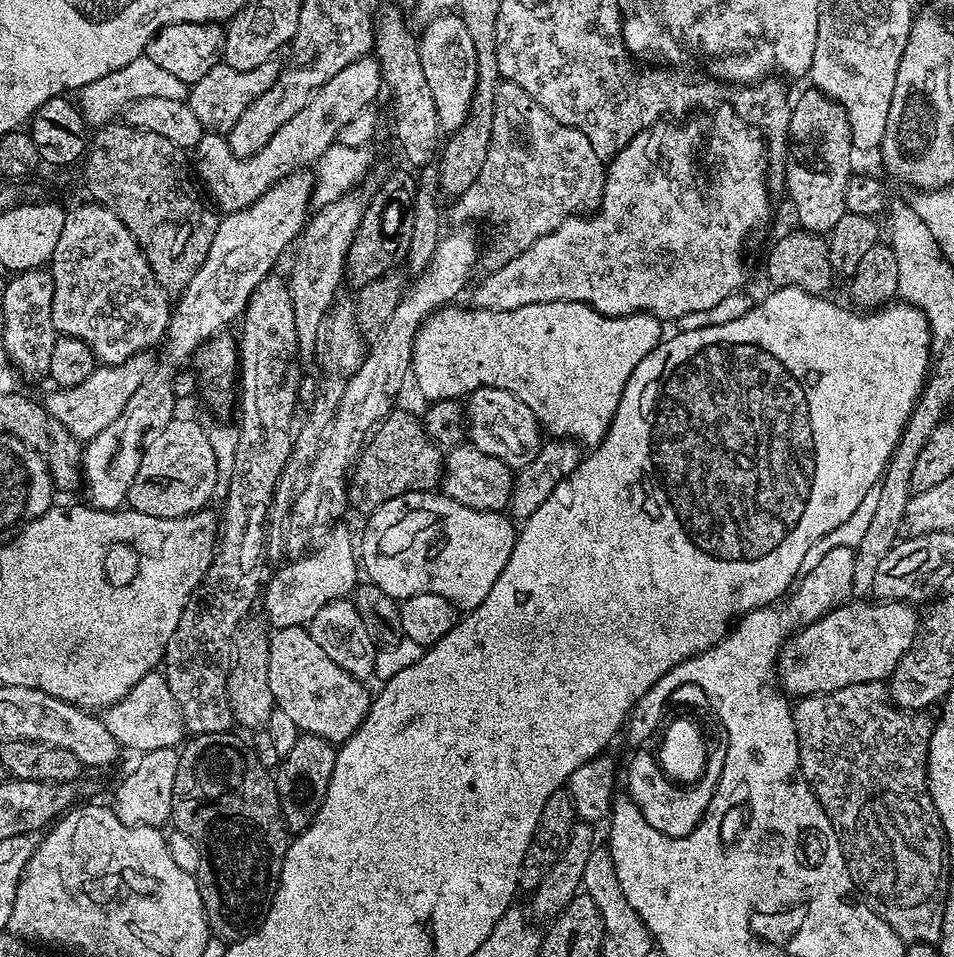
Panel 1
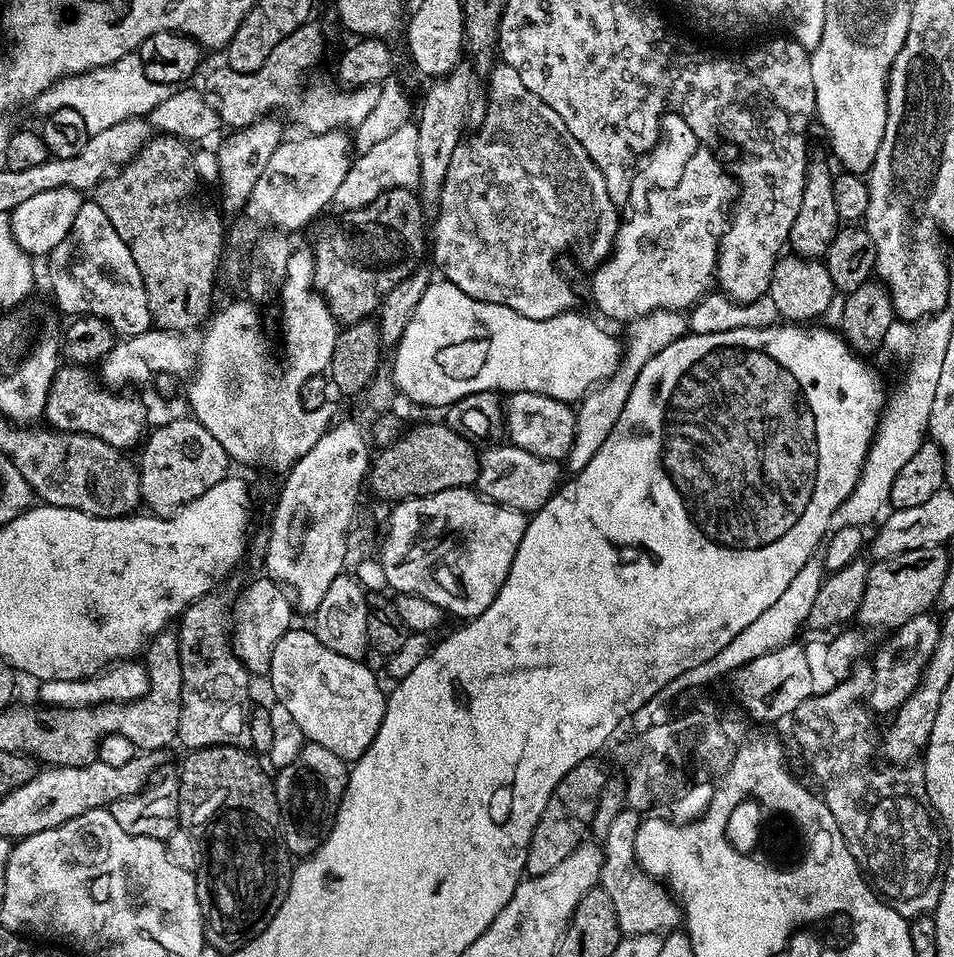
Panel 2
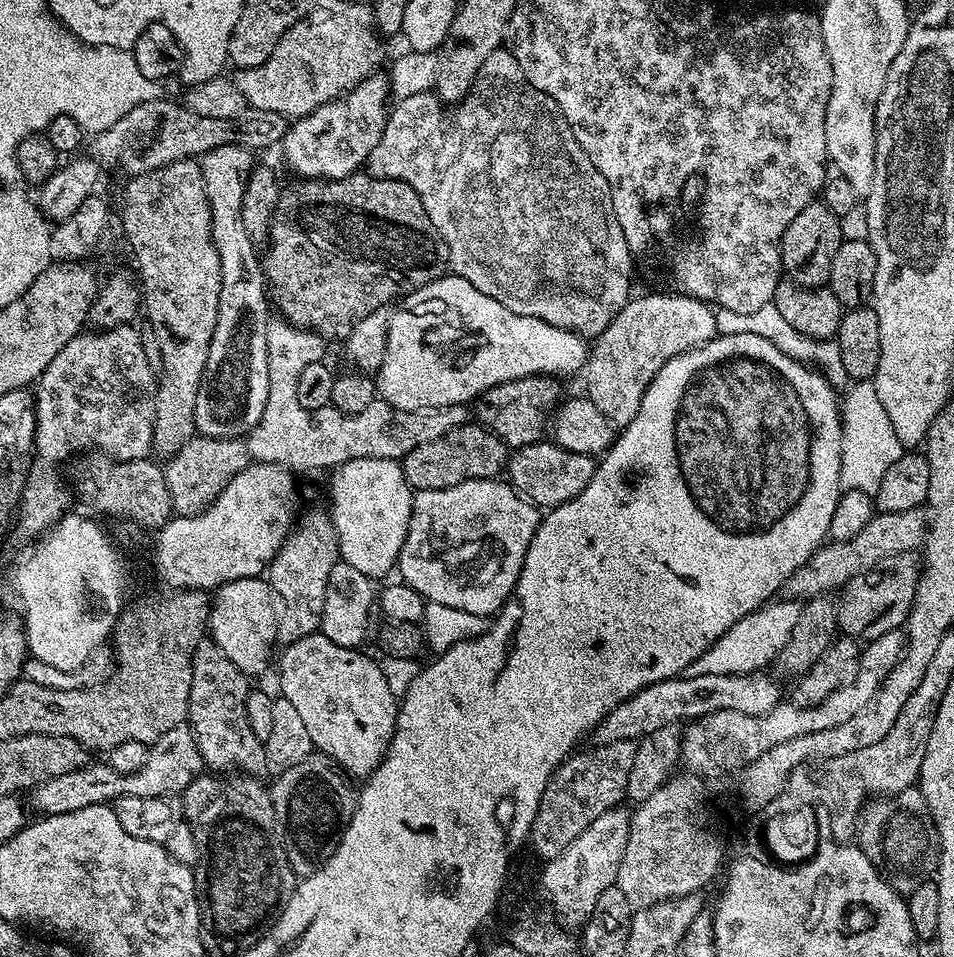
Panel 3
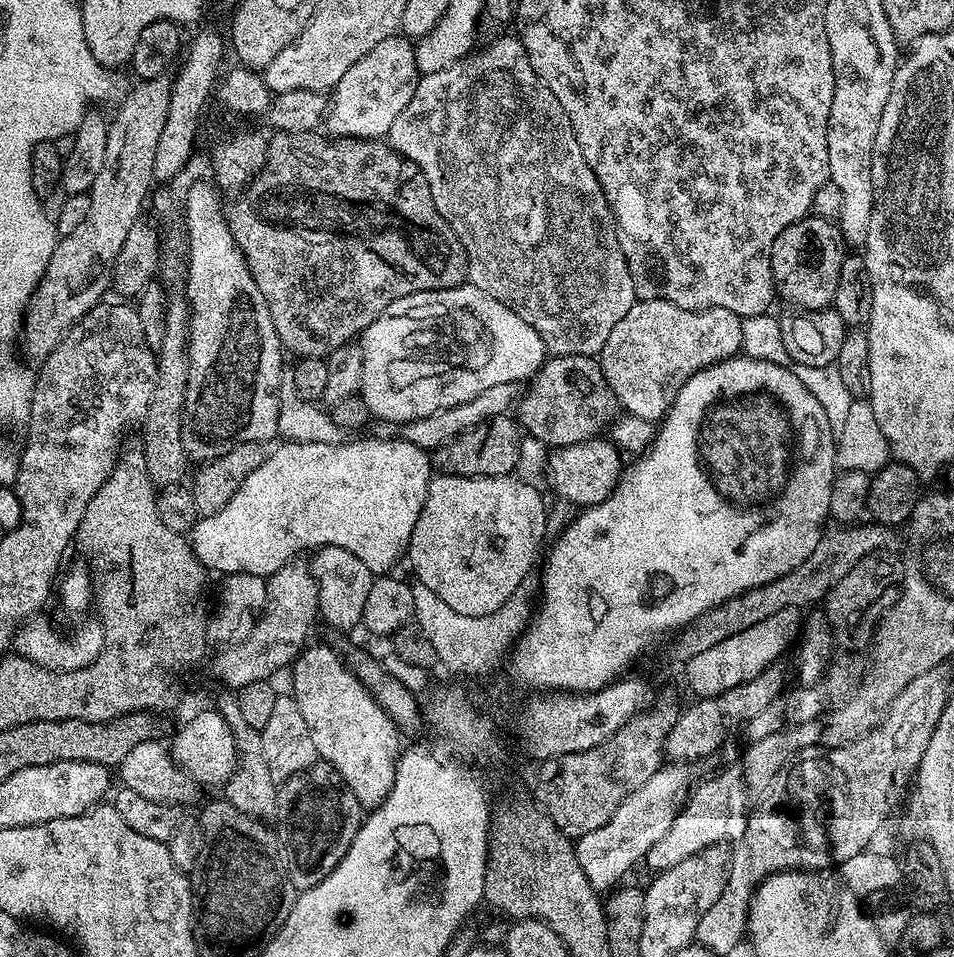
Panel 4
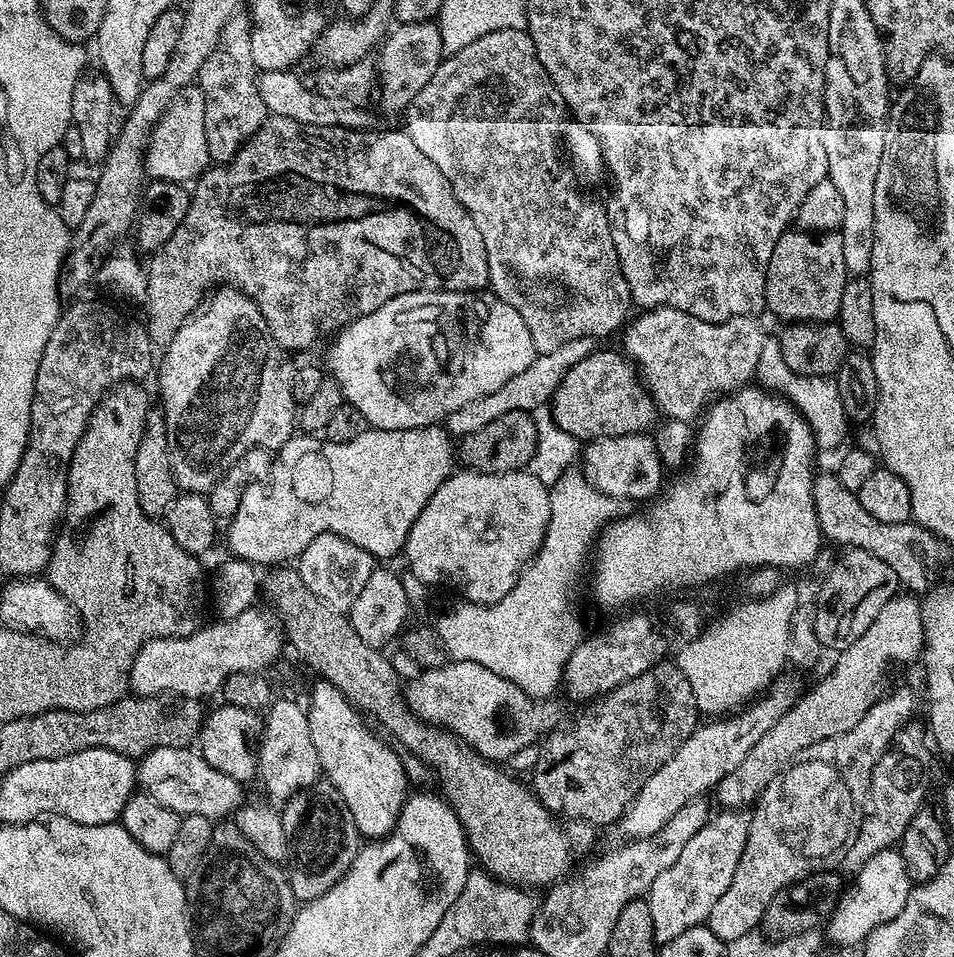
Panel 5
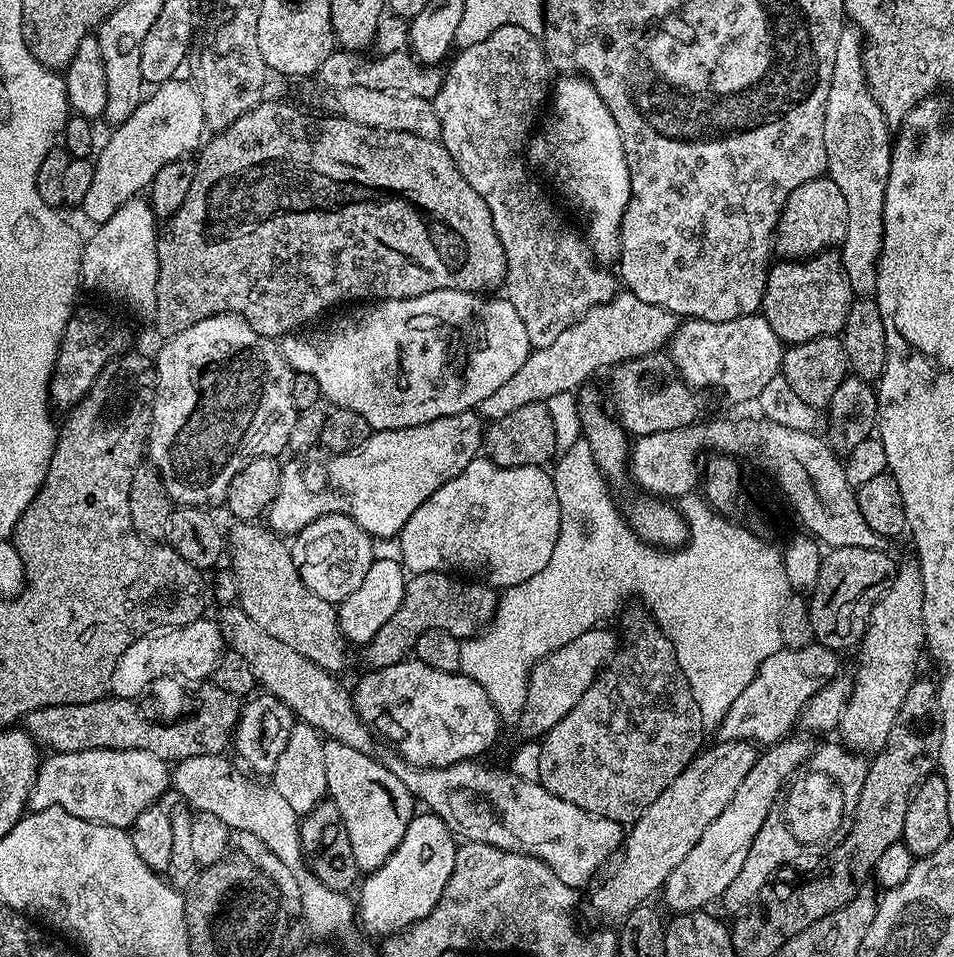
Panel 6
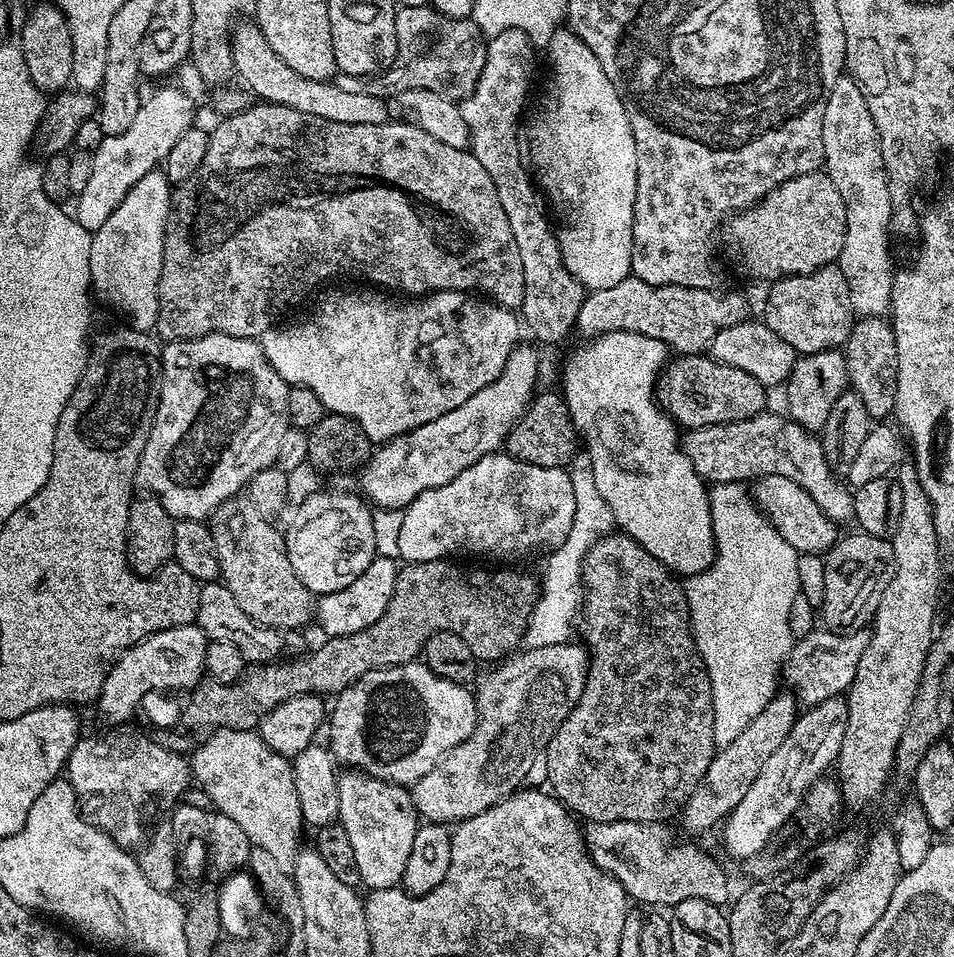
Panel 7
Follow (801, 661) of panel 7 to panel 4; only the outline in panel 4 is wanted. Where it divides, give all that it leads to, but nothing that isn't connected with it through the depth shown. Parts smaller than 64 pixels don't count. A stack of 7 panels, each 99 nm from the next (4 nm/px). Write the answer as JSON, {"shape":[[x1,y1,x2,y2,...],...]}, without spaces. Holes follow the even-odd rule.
{"shape":[[684,762,665,763,653,776,646,778,646,782,642,782,642,786,634,790,634,794,620,803,618,810,614,810,605,824,575,841,580,869,587,874,590,886,597,893,604,894,615,889,623,881,620,879,639,860,641,863,647,857,650,846,654,846,654,842,658,842,658,838,662,838,662,834,670,830,690,788,688,768,689,765]]}

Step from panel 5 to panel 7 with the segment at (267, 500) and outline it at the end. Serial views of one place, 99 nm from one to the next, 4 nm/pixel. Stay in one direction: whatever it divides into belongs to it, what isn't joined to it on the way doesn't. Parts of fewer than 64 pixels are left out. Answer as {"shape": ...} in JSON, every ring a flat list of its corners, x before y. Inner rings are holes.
{"shape":[[517,343,510,358,506,358,506,366,502,366,502,374,498,374,498,378,494,378,490,386,482,386,478,394,470,394,470,398,466,398,466,402,462,402,458,410,450,410,450,414,442,414,442,418,434,418,434,422,426,422,426,426,418,426,418,430,407,432,405,436,393,440,385,440,379,445,373,451,371,460,359,473,359,476,361,475,359,491,376,508,403,510,410,502,414,502,414,498,418,498,418,494,426,490,434,490,434,486,446,486,450,478,458,478,458,474,462,474,466,466,474,466,478,458,501,451,505,447,510,430,518,423,520,416,538,392,536,379,540,376,540,356,530,345,524,343]]}

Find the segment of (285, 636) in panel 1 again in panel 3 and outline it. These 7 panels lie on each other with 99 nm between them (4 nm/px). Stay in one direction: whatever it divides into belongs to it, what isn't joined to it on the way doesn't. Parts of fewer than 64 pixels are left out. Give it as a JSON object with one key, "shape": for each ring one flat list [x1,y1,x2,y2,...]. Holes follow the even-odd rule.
{"shape":[[317,630,298,642,287,645,280,656,280,692,279,695,294,710,298,710,306,730,310,733,315,751,324,753,336,761,349,777,367,778,384,761,386,750,392,736,396,733,396,714,398,696,392,693,384,672,360,648,338,646,330,642,324,633]]}

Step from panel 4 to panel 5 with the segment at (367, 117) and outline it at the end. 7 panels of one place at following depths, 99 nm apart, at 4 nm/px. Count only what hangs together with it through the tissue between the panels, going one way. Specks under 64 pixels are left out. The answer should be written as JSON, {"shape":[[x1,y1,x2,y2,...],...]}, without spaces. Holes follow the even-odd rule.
{"shape":[[432,22,400,24,393,27,379,45,379,52,378,88,384,91,380,96,380,104,388,112,400,113,411,104,418,90,422,90,422,86,426,86,430,78,434,78,434,70,438,70,445,55,440,29]]}

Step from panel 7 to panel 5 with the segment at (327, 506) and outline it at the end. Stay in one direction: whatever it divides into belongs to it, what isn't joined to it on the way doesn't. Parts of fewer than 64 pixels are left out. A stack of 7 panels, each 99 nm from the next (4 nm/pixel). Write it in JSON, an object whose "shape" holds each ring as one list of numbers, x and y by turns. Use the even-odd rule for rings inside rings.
{"shape":[[329,532,318,534,298,558,302,582,306,582,308,589,335,612,347,613,354,598,358,598,358,593,362,591,362,586,366,586,373,570,374,557,369,552,362,550,362,546,354,546,354,542]]}

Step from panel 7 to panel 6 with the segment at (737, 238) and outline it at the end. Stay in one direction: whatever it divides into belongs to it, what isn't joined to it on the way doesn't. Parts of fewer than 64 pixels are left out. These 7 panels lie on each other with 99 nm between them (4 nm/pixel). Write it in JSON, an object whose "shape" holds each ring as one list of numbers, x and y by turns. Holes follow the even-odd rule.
{"shape":[[832,179,802,182,802,186,798,186,798,190,786,198,786,206,776,227,775,251,786,260,807,260,810,256,843,245,847,225,846,198,842,198,842,190,838,190]]}

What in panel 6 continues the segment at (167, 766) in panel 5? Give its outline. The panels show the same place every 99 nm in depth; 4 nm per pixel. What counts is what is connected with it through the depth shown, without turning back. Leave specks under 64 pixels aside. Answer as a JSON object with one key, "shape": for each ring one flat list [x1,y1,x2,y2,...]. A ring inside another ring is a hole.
{"shape":[[227,755,199,756,186,758,175,765,170,776,171,787,180,795,181,801,196,812,214,814,214,818,222,818,230,830,258,834,268,842,270,850,294,870,294,879,298,882,298,890,302,890,303,915,309,933,321,936,324,940,344,940,352,932,352,923,358,920,358,908,348,892,330,890,330,886,322,886,308,865,304,863,304,855,300,849,301,817,271,787,259,788,255,779,247,780,242,773,227,760]]}

